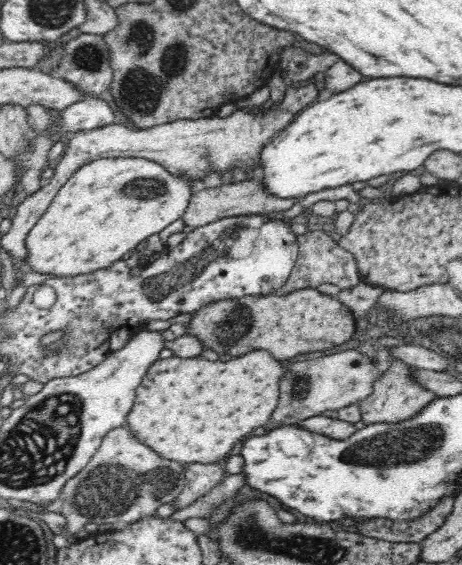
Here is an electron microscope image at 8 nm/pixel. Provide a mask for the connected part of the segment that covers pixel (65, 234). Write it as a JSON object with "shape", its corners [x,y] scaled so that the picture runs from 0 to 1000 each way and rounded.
{"shape":[[[312,280],[212,281],[171,297],[130,333],[108,368],[61,412],[58,471],[87,485],[152,492],[225,476],[294,441],[310,425],[394,386],[418,349],[420,319],[368,308],[348,290]]]}

